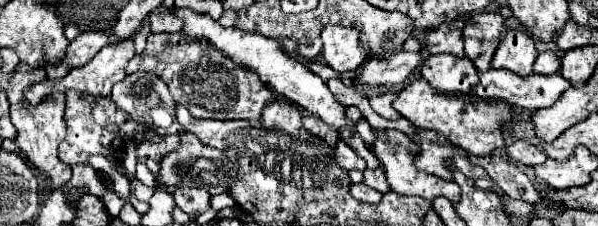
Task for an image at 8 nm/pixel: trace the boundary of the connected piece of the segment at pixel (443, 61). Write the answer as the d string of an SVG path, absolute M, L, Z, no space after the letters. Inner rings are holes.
M428 55L420 67L420 73L442 93L470 93L478 81L478 71L466 55Z

